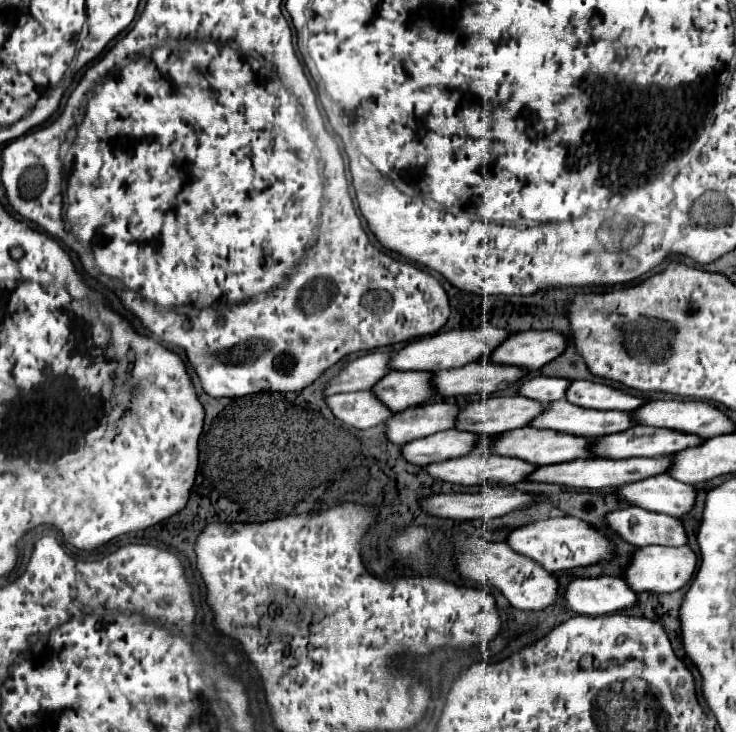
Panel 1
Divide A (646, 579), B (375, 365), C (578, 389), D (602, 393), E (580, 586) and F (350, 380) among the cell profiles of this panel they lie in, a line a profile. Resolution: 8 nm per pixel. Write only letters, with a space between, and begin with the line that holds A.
A
B F
C D
E

